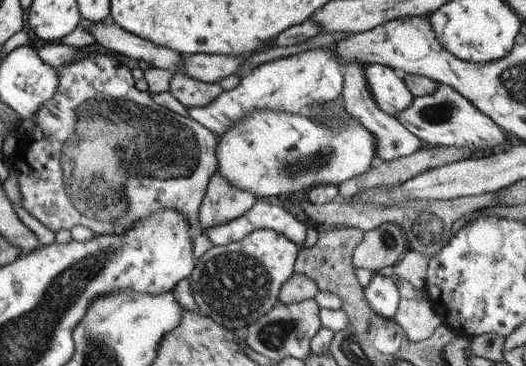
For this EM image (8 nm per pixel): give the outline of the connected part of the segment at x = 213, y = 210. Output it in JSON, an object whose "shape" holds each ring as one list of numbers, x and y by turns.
{"shape":[[214,173,199,209,200,227,203,232,206,233,207,228,227,223,250,211,259,201,253,194,236,188,229,181,225,181,223,175]]}

